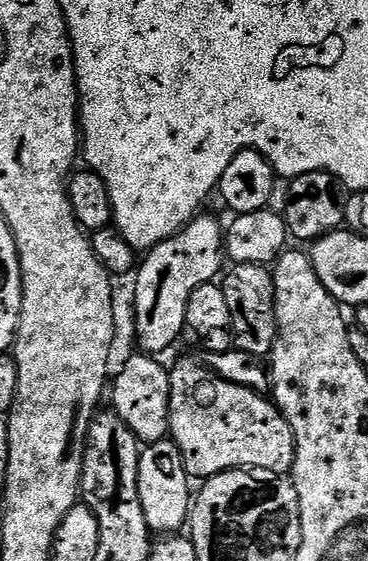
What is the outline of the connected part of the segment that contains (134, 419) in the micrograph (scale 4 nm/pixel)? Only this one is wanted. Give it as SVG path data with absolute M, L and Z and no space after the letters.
M135 354L120 368L120 373L115 373L114 379L110 384L110 400L112 396L111 407L117 416L120 416L122 422L133 432L138 441L145 445L153 444L156 440L163 440L169 435L168 427L168 395L170 394L170 386L168 385L168 377L170 375L167 367L163 368L159 364L157 357L152 354Z

